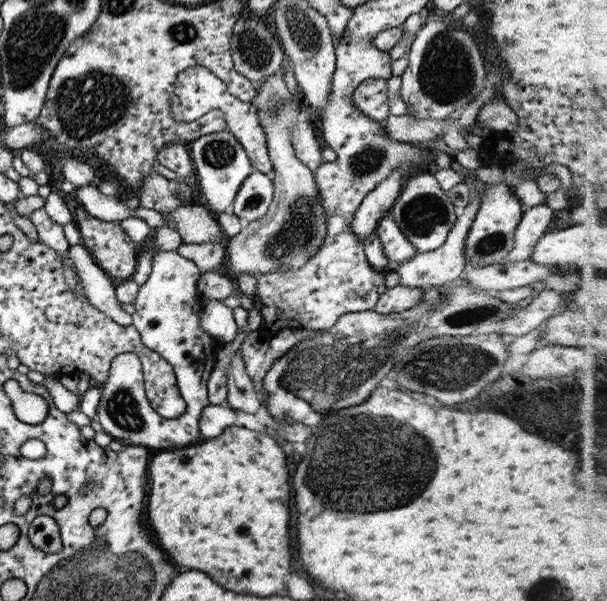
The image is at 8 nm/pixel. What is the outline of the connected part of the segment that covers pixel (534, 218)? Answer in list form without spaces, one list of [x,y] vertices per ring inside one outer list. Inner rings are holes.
[[[551,202],[531,206],[522,211],[521,218],[514,230],[514,245],[499,265],[510,262],[519,262],[530,258],[530,252],[535,241],[546,231],[553,218]]]

